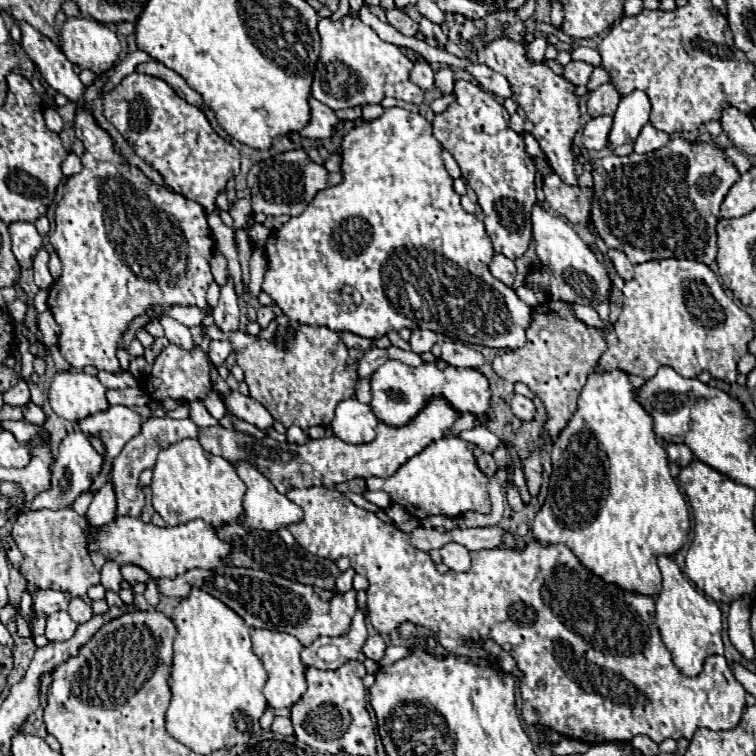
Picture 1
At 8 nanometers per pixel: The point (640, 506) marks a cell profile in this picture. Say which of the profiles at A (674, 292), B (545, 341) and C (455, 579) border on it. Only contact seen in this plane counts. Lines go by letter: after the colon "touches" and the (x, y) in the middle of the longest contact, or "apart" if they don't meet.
A: touches (613, 370)
B: touches (576, 404)
C: touches (591, 571)

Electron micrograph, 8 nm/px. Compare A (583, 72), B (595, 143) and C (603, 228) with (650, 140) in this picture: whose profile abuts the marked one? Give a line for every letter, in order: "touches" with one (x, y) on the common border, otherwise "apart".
A: apart
B: apart
C: touches (653, 150)

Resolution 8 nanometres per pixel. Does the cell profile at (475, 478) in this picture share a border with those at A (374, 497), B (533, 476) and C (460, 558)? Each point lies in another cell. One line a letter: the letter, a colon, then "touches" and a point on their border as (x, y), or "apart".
A: touches (381, 491)
B: apart
C: apart

